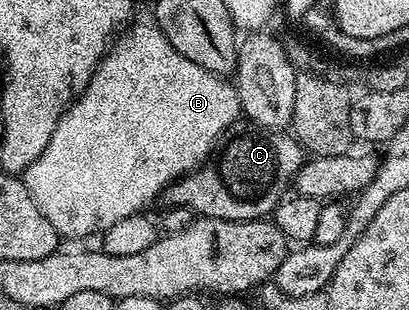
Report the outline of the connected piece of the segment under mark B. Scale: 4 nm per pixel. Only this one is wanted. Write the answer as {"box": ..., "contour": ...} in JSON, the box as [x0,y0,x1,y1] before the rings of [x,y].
{"box":[24,18,242,240],"contour":[[[135,18],[113,40],[110,50],[98,62],[98,67],[92,73],[92,77],[83,89],[82,94],[58,118],[58,124],[52,133],[52,139],[48,141],[48,145],[44,149],[44,153],[40,153],[40,157],[36,157],[36,161],[32,161],[32,165],[24,172],[24,182],[32,201],[36,201],[36,209],[40,209],[40,213],[44,217],[48,217],[48,221],[52,221],[52,225],[58,230],[59,236],[63,240],[82,239],[85,235],[101,236],[103,231],[106,231],[112,225],[116,225],[116,221],[124,221],[124,217],[132,217],[145,212],[147,210],[146,206],[153,199],[157,200],[169,183],[175,183],[190,171],[201,167],[209,159],[210,152],[214,150],[222,134],[233,123],[239,122],[242,115],[237,86],[229,78],[213,75],[208,69],[196,65],[196,61],[188,61],[188,57],[176,53],[176,49],[172,49],[172,41],[168,41],[164,37],[164,33],[153,18],[137,19]]]}

